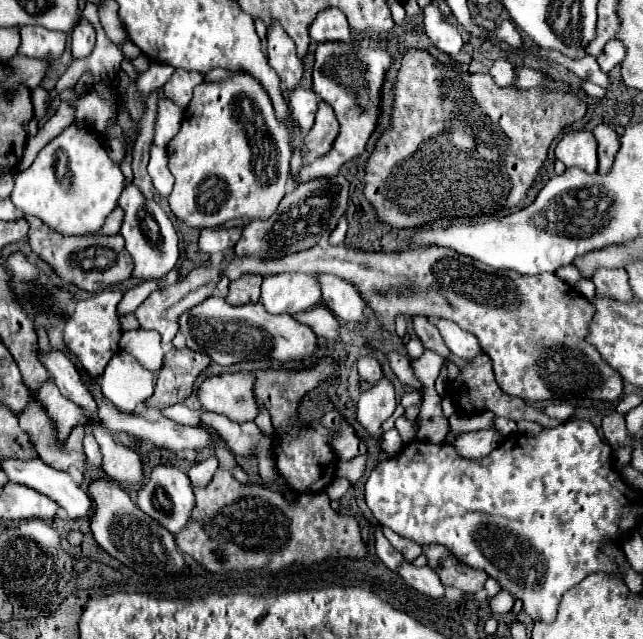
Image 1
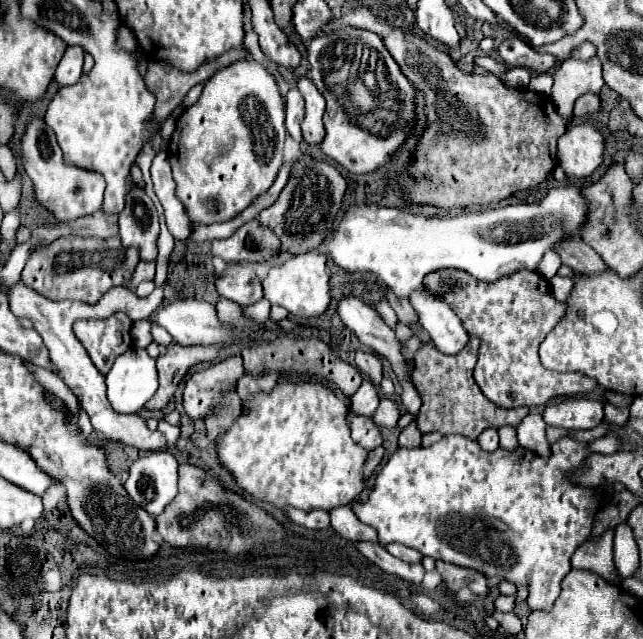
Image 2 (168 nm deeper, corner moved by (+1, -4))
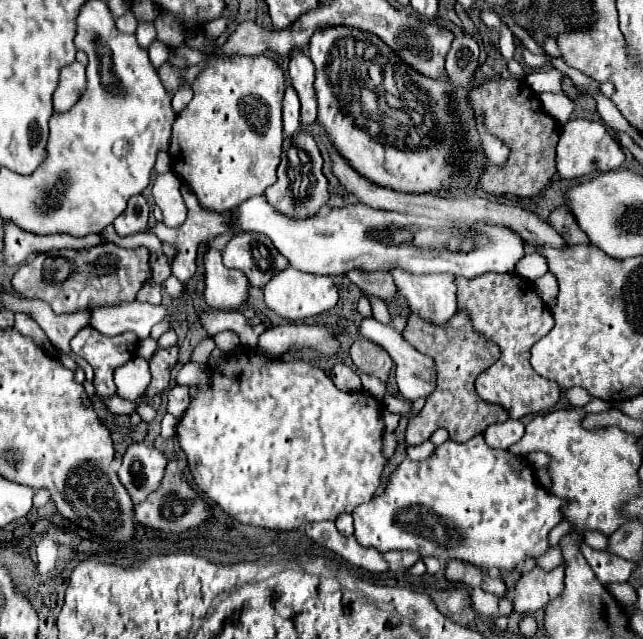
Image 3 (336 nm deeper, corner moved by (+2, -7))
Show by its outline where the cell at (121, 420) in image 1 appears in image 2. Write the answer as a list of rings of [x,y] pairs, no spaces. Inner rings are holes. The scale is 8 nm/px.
[[[17,282],[11,288],[11,298],[9,298],[11,310],[15,312],[15,316],[21,316],[21,314],[27,316],[33,322],[35,330],[41,334],[45,346],[51,352],[51,360],[53,360],[55,368],[61,372],[63,382],[71,388],[71,392],[79,398],[83,410],[89,414],[95,434],[105,438],[105,440],[135,446],[135,448],[145,450],[145,452],[163,450],[165,444],[167,444],[165,436],[159,430],[151,432],[147,428],[145,418],[139,416],[139,414],[121,416],[121,414],[113,412],[113,408],[111,408],[111,404],[105,396],[105,376],[95,368],[87,350],[79,344],[77,336],[73,334],[73,322],[79,320],[79,318],[107,318],[109,314],[113,314],[117,310],[123,310],[125,314],[131,316],[133,322],[137,322],[137,320],[147,318],[147,314],[151,314],[157,308],[157,304],[161,304],[161,300],[163,300],[163,288],[155,288],[155,292],[149,294],[147,298],[139,298],[133,290],[125,290],[125,288],[119,286],[119,288],[111,288],[105,296],[101,296],[101,300],[97,304],[85,304],[85,302],[73,302],[73,300],[55,302],[55,300],[49,300],[49,298],[37,294],[35,290],[27,288],[21,282]]]

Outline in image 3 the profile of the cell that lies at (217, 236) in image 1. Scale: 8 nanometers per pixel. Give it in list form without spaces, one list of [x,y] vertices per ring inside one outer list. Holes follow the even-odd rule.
[[[234,235],[222,253],[224,265],[242,271],[250,287],[264,287],[274,275],[288,267],[288,259],[270,245],[270,239],[264,239],[264,235]]]

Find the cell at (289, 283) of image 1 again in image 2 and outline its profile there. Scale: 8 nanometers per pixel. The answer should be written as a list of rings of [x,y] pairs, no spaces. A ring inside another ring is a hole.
[[[307,252],[297,254],[287,264],[271,266],[267,278],[263,280],[263,296],[271,304],[279,304],[287,308],[297,318],[315,318],[321,316],[329,306],[329,268],[327,268],[327,256],[321,252]]]

